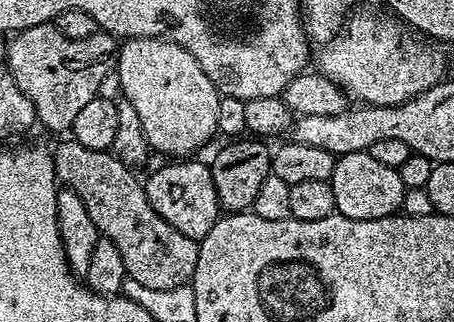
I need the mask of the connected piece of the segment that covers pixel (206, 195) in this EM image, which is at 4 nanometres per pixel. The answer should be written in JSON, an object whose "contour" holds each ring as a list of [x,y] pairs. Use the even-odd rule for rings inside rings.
{"contour":[[[180,158],[175,162],[164,162],[164,165],[149,180],[143,181],[146,198],[150,198],[150,206],[174,226],[174,230],[182,230],[186,238],[201,241],[216,225],[222,215],[218,202],[218,194],[214,190],[214,178],[211,167],[200,158]]]}

